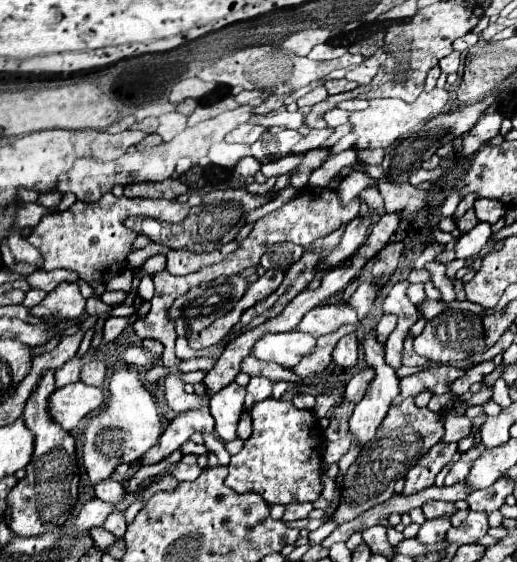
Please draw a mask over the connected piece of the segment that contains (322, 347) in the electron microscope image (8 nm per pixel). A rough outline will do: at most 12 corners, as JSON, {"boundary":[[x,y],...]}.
{"boundary":[[352,325],[316,339],[316,347],[292,371],[304,381],[330,369],[340,337],[356,331]]}

